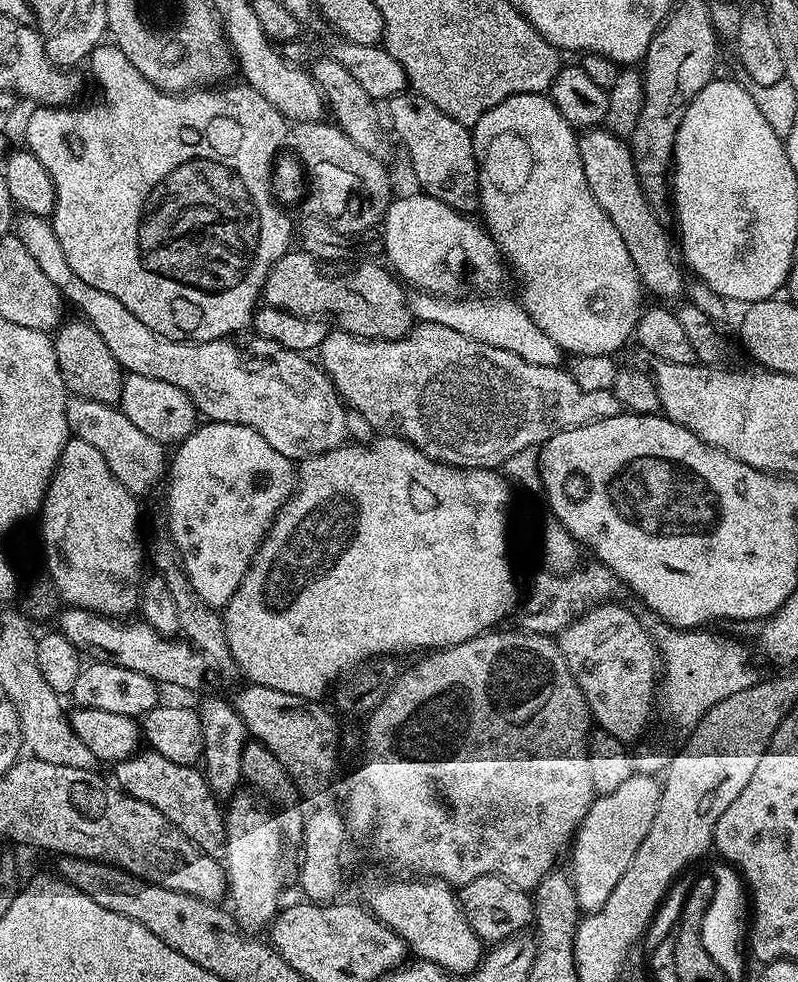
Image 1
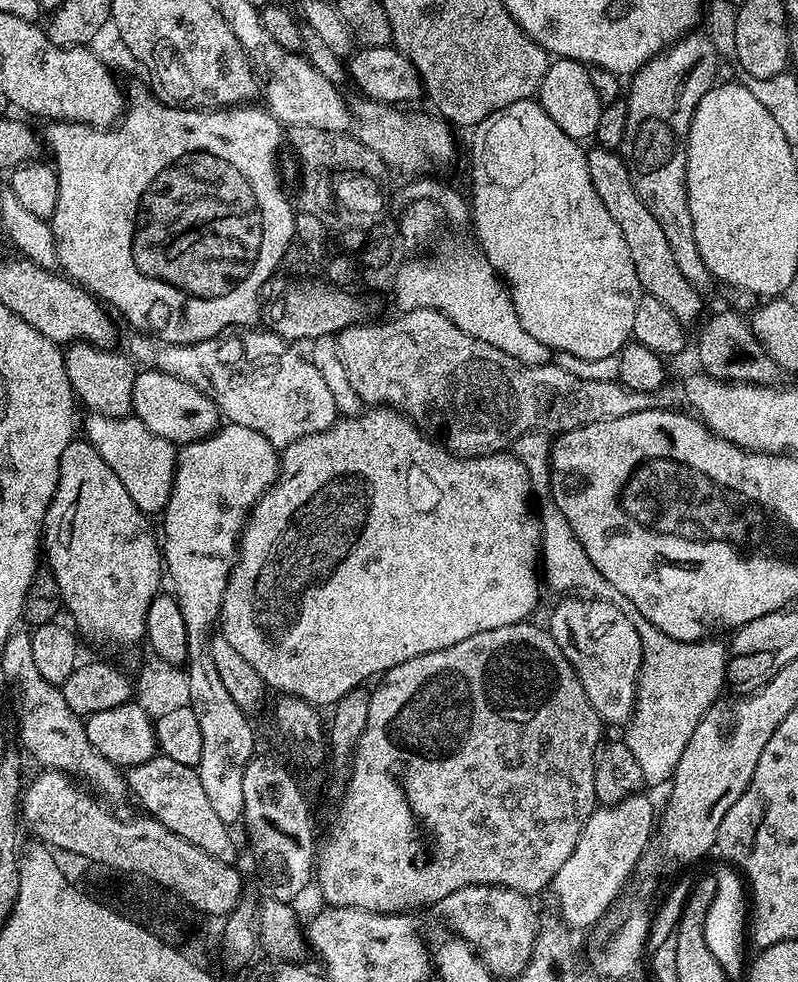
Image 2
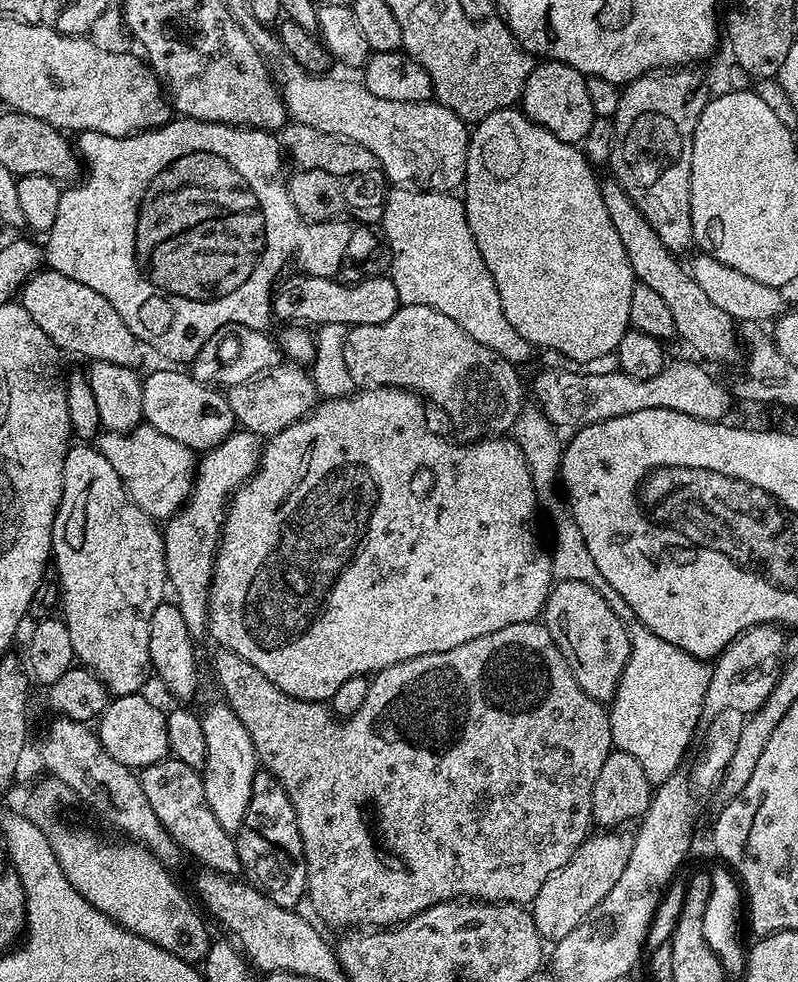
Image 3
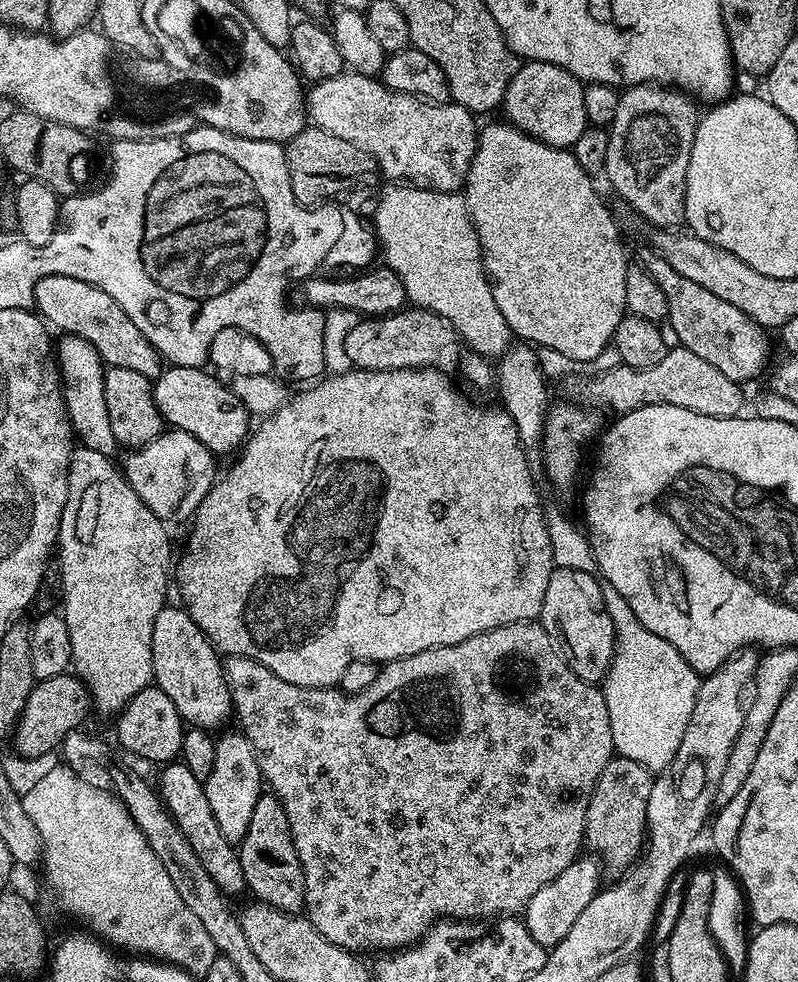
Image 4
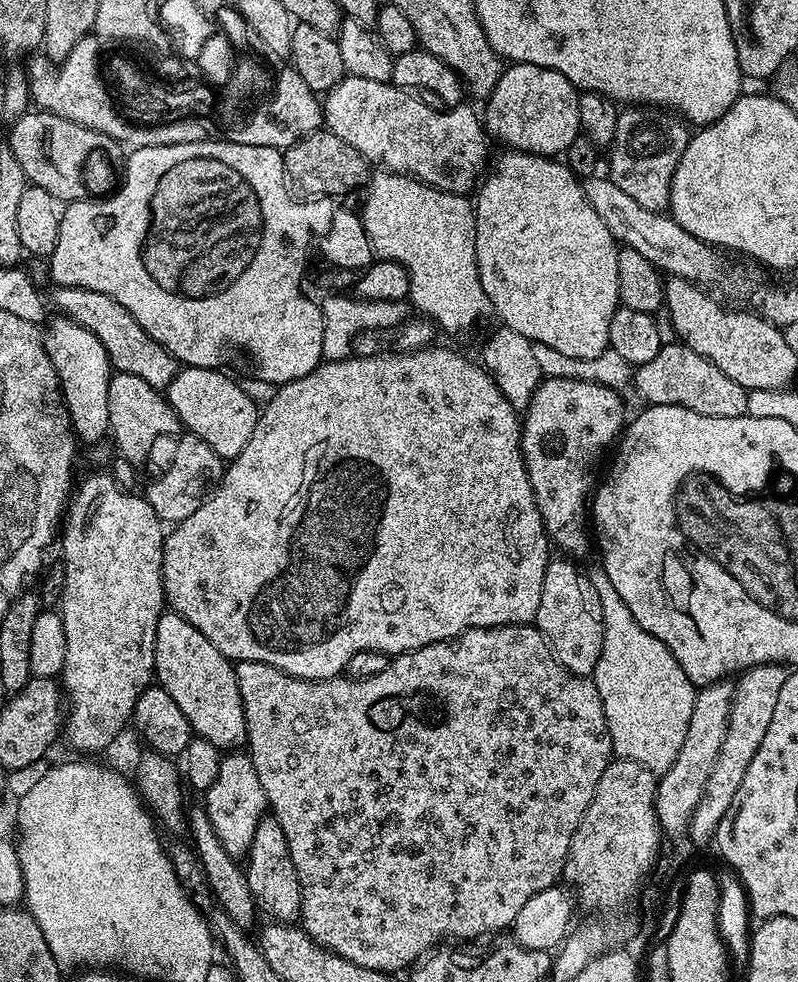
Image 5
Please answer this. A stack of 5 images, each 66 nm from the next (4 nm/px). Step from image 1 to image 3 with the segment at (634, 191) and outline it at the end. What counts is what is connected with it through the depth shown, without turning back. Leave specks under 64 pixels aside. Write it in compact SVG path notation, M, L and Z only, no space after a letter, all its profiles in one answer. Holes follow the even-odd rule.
M612 178L601 183L602 202L606 202L606 214L610 214L610 222L614 222L614 230L618 230L618 238L622 238L622 246L626 246L626 258L630 258L632 273L637 281L650 290L654 290L666 302L670 315L674 317L676 336L684 339L697 357L708 360L732 360L742 348L738 339L738 324L726 310L714 306L709 296L702 291L702 286L694 282L683 263L679 264L677 253L671 252L662 244L654 227L636 209L634 202L627 196L626 190Z

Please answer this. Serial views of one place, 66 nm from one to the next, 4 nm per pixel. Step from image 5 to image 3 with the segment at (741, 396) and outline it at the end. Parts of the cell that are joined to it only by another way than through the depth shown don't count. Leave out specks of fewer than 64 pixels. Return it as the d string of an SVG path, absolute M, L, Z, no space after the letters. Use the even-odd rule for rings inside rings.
M676 360L665 363L662 371L654 378L635 380L622 371L598 374L588 370L583 376L580 372L544 372L532 388L536 391L535 403L546 419L557 429L575 430L585 424L597 424L610 418L634 414L638 410L678 410L699 420L723 421L724 416L734 405L734 397L703 368L703 363L692 360ZM693 360L693 361L692 361ZM700 363L700 364L695 364Z

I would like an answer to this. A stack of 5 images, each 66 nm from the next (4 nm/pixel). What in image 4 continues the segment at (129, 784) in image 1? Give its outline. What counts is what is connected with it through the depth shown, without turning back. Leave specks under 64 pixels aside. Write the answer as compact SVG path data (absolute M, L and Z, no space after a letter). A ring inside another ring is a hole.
M183 762L165 764L159 769L160 784L158 783L158 795L164 801L164 806L172 816L172 821L182 830L186 836L186 842L190 842L198 862L202 862L206 874L214 878L214 886L229 898L235 898L241 891L245 891L244 875L242 874L242 862L237 845L222 834L217 820L214 818L214 810L210 810L210 801L206 799L204 781L194 778L190 770L186 770Z

